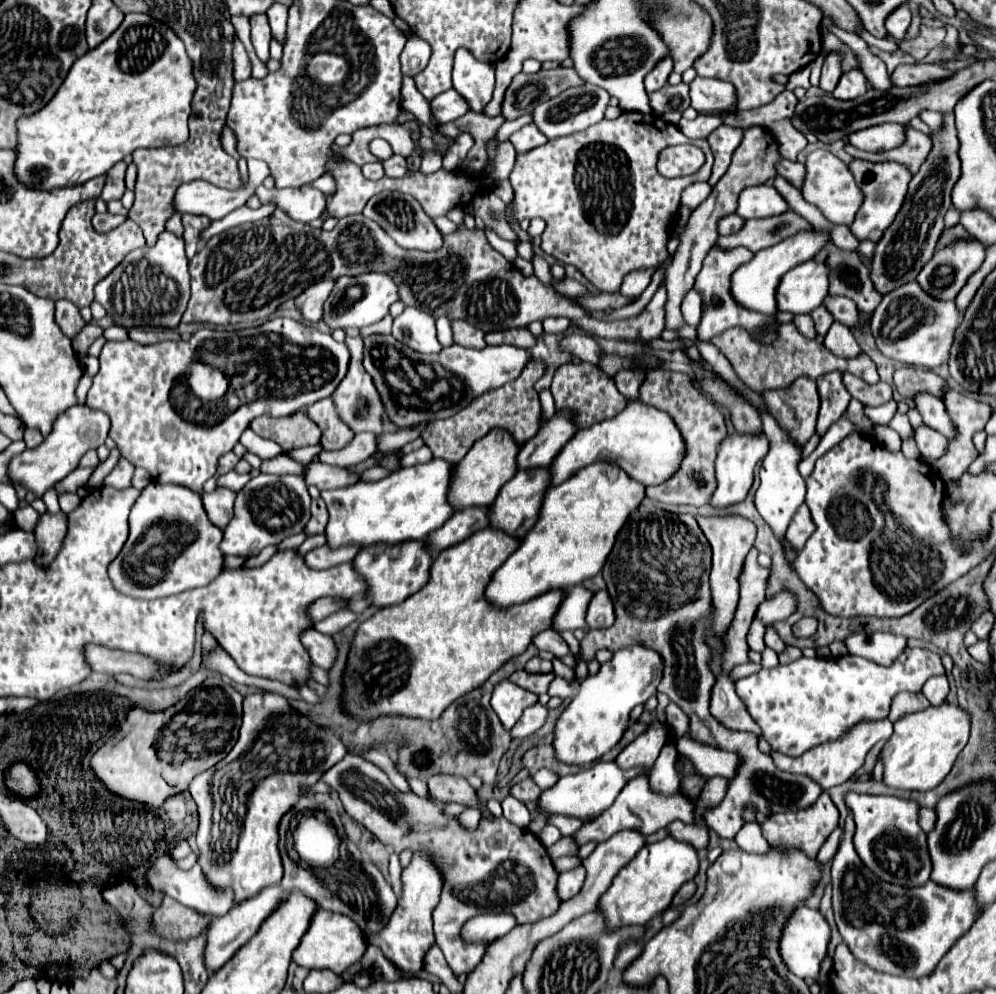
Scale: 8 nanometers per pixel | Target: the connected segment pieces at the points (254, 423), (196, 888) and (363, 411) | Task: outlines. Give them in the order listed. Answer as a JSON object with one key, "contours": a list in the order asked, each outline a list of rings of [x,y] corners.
{"contours":[[[[295,412],[283,418],[259,416],[259,418],[253,418],[249,426],[255,434],[277,442],[283,450],[313,446],[313,444],[319,444],[319,438],[321,438],[319,426],[313,420],[309,420],[303,412]]],[[[163,854],[163,858],[155,860],[155,866],[151,866],[151,872],[147,872],[147,882],[149,882],[149,886],[153,890],[159,890],[165,896],[175,898],[183,906],[199,910],[199,912],[209,912],[209,914],[215,914],[215,916],[223,916],[233,906],[231,890],[217,890],[217,888],[213,888],[205,880],[205,876],[203,876],[203,872],[201,872],[201,868],[197,864],[193,868],[189,868],[189,870],[181,870],[177,866],[177,862],[171,858],[171,854]]],[[[347,338],[345,344],[351,352],[349,370],[347,370],[347,376],[343,378],[343,382],[331,394],[331,400],[335,402],[335,410],[337,410],[339,418],[353,432],[373,432],[373,434],[381,434],[381,432],[387,432],[387,430],[389,432],[399,432],[397,426],[391,426],[391,422],[387,422],[387,412],[383,410],[383,400],[379,398],[379,392],[375,390],[375,384],[373,384],[371,376],[367,374],[367,370],[361,364],[361,360],[363,360],[363,342],[359,338]]]]}

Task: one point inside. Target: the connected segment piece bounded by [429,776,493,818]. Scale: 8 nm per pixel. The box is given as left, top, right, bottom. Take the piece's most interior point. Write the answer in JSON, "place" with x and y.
{"place":[444,789]}

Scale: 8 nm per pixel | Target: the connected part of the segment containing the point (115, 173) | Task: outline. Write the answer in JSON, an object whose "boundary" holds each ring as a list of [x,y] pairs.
{"boundary":[[[119,162],[107,172],[107,180],[105,180],[105,186],[101,192],[101,198],[105,202],[121,200],[121,196],[125,192],[125,170],[127,170],[127,164]]]}

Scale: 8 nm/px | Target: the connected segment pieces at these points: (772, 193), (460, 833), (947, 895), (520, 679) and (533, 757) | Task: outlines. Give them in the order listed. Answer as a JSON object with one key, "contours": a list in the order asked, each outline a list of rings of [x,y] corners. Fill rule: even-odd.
{"contours":[[[[771,184],[749,186],[739,194],[737,214],[745,220],[777,216],[777,214],[783,214],[787,210],[789,210],[787,202]]],[[[347,754],[341,762],[331,766],[331,770],[323,774],[321,782],[331,786],[339,794],[345,812],[373,832],[383,844],[397,852],[403,848],[419,850],[433,846],[433,850],[445,858],[441,866],[447,882],[441,902],[433,912],[433,930],[436,943],[457,976],[461,972],[471,972],[485,952],[485,944],[467,944],[459,938],[459,930],[467,918],[477,914],[509,912],[517,918],[517,924],[527,924],[557,912],[559,896],[555,894],[555,886],[559,872],[553,868],[545,846],[529,830],[517,828],[499,816],[493,820],[481,820],[475,832],[467,832],[459,826],[455,816],[445,816],[441,808],[427,798],[399,792],[379,766],[355,754]],[[379,786],[393,794],[399,806],[399,816],[393,818],[389,812],[371,804],[369,798],[377,796]]],[[[849,813],[843,842],[831,866],[833,912],[843,942],[857,960],[879,972],[911,978],[931,974],[941,956],[975,922],[979,912],[973,900],[973,890],[955,892],[931,880],[919,888],[903,888],[883,882],[859,860],[853,848],[854,832],[854,819]]],[[[515,670],[515,674],[511,674],[511,682],[515,682],[517,686],[533,692],[533,694],[543,694],[549,688],[549,682],[553,680],[553,672],[549,674],[531,674],[527,670]]],[[[551,746],[531,748],[531,750],[523,756],[523,764],[525,764],[525,768],[527,768],[531,774],[537,772],[537,770],[541,770],[541,768],[549,768],[549,770],[553,770],[557,776],[567,776],[567,774],[579,772],[579,766],[567,766],[567,764],[555,760]]]]}

